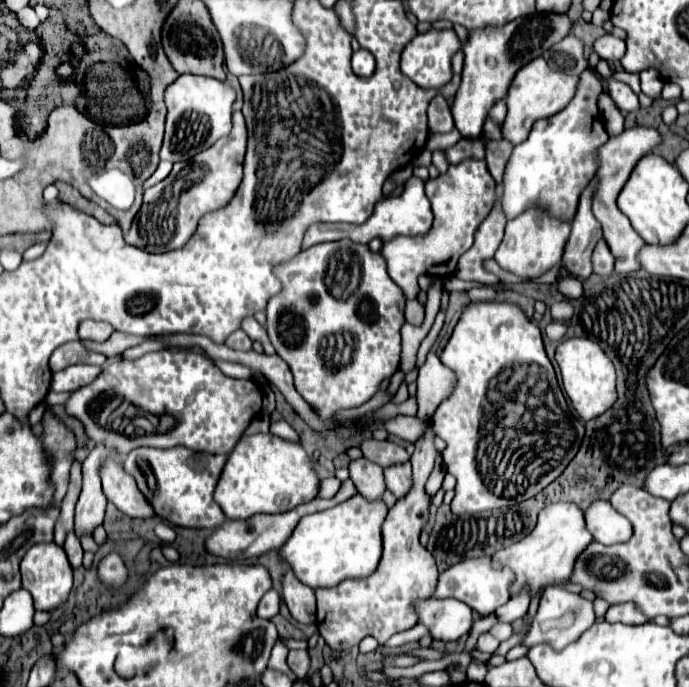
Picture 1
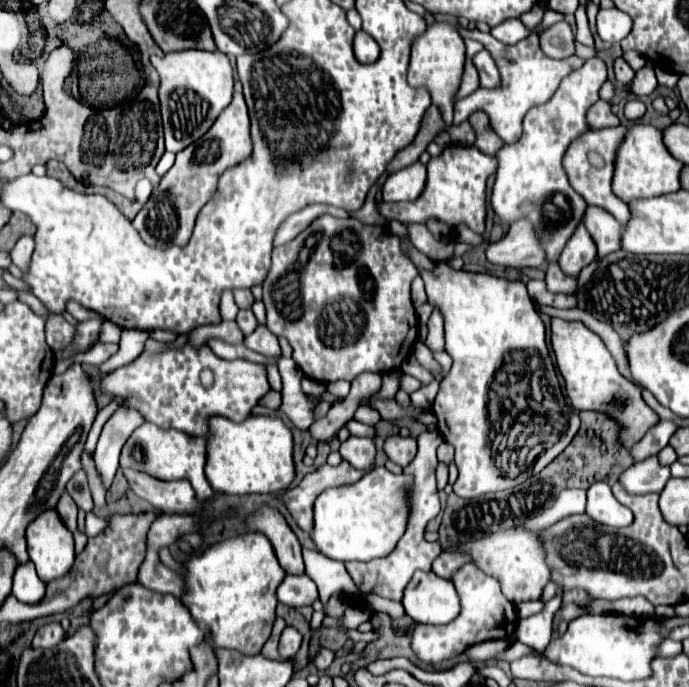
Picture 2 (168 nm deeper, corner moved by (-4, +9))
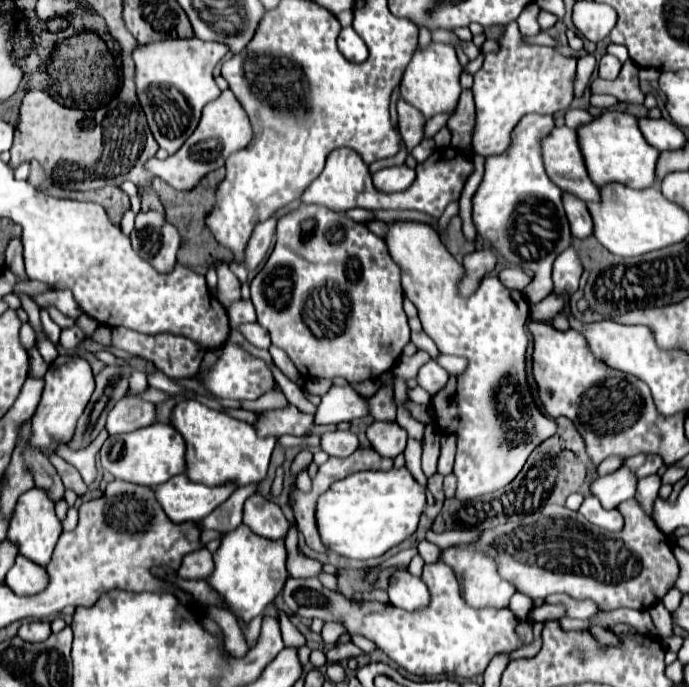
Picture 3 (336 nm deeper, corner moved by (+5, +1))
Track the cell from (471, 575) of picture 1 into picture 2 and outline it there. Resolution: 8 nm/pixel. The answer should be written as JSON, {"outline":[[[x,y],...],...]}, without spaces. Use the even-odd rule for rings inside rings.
{"outline":[[[443,552],[435,562],[433,562],[433,572],[439,574],[445,580],[451,580],[455,572],[465,566],[467,562],[473,562],[473,558],[465,552]]]}

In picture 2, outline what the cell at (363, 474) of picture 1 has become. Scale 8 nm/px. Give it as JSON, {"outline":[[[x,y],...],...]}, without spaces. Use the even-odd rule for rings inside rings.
{"outline":[[[351,436],[341,444],[341,456],[357,470],[371,470],[375,466],[375,444],[371,438]]]}

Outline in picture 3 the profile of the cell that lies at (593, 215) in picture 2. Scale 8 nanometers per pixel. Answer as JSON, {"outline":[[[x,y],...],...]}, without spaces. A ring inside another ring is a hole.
{"outline":[[[562,192],[562,204],[568,214],[572,234],[576,238],[590,236],[592,234],[592,218],[590,218],[590,212],[586,210],[586,204],[570,192]]]}

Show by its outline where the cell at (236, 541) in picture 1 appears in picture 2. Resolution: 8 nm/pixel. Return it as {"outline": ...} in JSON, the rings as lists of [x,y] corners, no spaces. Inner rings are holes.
{"outline":[[[341,462],[339,466],[321,466],[319,470],[307,474],[295,488],[287,490],[285,494],[279,494],[277,498],[287,506],[289,514],[297,522],[297,526],[305,532],[311,530],[311,518],[313,518],[313,502],[315,498],[333,486],[343,486],[345,480],[359,480],[363,476],[361,470],[355,470],[349,462]]]}

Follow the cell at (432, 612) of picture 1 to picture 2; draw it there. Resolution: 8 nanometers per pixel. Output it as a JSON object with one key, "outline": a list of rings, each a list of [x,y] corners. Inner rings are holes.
{"outline":[[[415,572],[403,596],[405,612],[417,624],[447,624],[461,612],[461,602],[453,582],[447,582],[433,572]]]}

